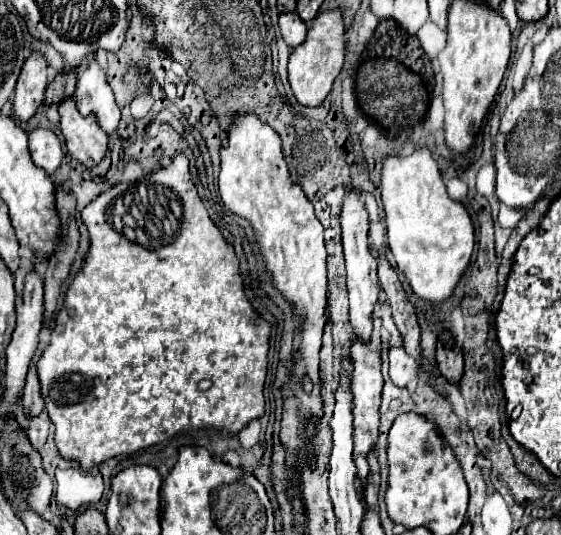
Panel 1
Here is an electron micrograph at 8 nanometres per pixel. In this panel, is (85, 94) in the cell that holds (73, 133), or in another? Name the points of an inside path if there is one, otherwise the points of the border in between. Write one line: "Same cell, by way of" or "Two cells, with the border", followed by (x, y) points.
Two cells, with the border (73, 97), (78, 111), (83, 116), (93, 113), (97, 117), (103, 132), (106, 132), (109, 136)

